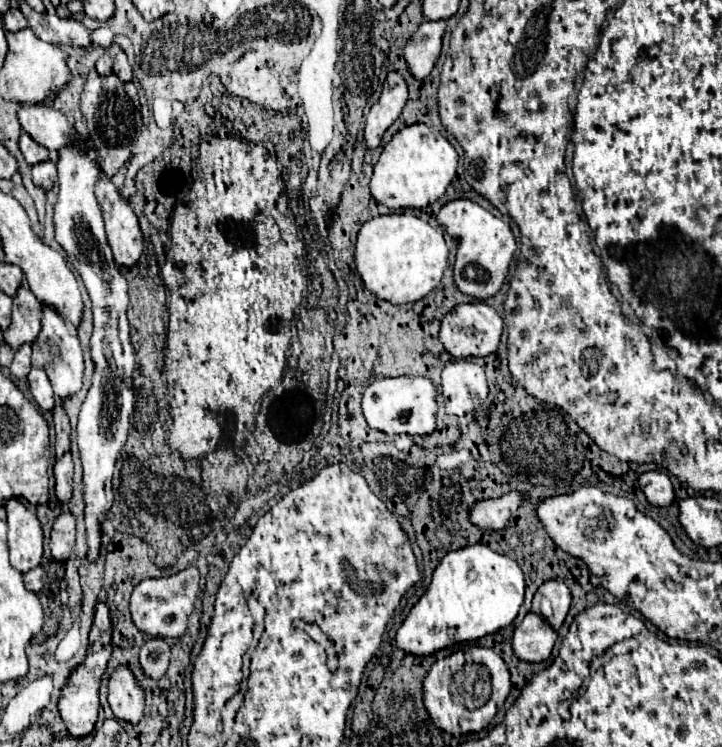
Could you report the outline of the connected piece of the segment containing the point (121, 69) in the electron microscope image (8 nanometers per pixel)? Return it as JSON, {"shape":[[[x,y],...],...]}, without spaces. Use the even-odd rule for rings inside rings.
{"shape":[[[122,49],[118,51],[118,55],[116,55],[116,59],[114,59],[112,71],[114,71],[122,81],[132,81],[132,67],[130,67],[130,63],[128,63],[128,59],[126,59],[126,53],[124,53]]]}

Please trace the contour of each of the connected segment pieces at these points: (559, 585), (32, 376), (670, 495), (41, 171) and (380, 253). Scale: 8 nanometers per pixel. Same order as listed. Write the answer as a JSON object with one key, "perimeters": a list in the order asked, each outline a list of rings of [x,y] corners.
{"perimeters":[[[[546,581],[546,583],[542,583],[538,587],[538,593],[544,595],[550,601],[554,613],[552,613],[552,617],[548,621],[558,631],[560,625],[564,623],[564,617],[566,617],[568,609],[570,609],[570,601],[572,601],[570,589],[562,581]]],[[[32,367],[32,371],[28,373],[28,385],[30,385],[30,393],[32,393],[34,401],[38,403],[38,407],[52,413],[54,405],[56,405],[56,397],[54,397],[52,385],[50,385],[44,369]]],[[[658,471],[642,473],[638,477],[638,485],[652,505],[668,507],[674,501],[674,487],[672,487],[668,475],[664,475],[664,473],[658,473]]],[[[44,161],[32,167],[32,181],[36,187],[50,191],[52,185],[57,181],[57,170],[54,161]]],[[[390,213],[366,221],[356,241],[356,271],[366,289],[394,305],[414,303],[426,297],[442,279],[448,247],[442,233],[432,229],[414,213]]]]}

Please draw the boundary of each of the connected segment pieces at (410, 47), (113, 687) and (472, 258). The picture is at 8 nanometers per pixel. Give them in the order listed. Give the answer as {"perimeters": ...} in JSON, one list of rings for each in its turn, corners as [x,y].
{"perimeters":[[[[424,21],[416,35],[404,47],[404,59],[408,63],[408,71],[416,79],[426,79],[440,55],[442,35],[446,23],[444,21]]],[[[118,667],[108,683],[108,703],[118,719],[138,723],[144,711],[144,693],[126,667]]],[[[454,199],[448,201],[438,211],[438,223],[446,229],[446,233],[456,239],[456,263],[454,263],[454,281],[458,289],[474,299],[488,299],[496,295],[508,275],[510,261],[516,251],[514,235],[502,219],[494,217],[490,211],[480,207],[470,199]]]]}

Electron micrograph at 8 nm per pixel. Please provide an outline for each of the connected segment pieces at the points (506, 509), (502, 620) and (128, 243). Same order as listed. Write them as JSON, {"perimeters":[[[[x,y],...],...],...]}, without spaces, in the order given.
{"perimeters":[[[[510,491],[502,497],[480,499],[470,505],[468,519],[480,531],[502,531],[510,523],[510,515],[518,509],[522,495],[518,491]]],[[[480,543],[450,551],[438,563],[430,587],[398,629],[396,645],[410,655],[432,655],[448,645],[448,629],[454,631],[454,643],[476,641],[508,627],[516,619],[522,601],[524,575],[514,559]]],[[[100,173],[100,179],[96,181],[96,197],[102,209],[106,237],[114,251],[114,261],[132,267],[142,255],[144,239],[130,201],[120,195],[104,173]]]]}

